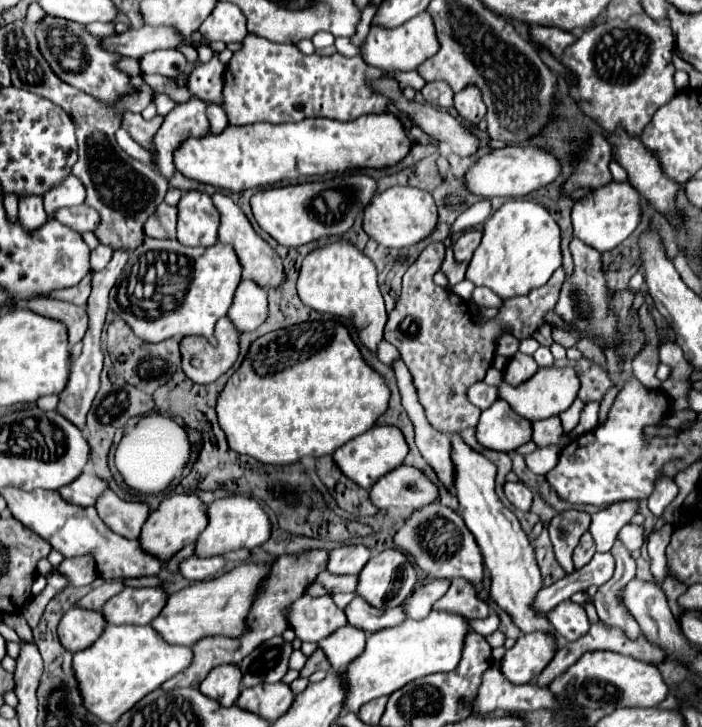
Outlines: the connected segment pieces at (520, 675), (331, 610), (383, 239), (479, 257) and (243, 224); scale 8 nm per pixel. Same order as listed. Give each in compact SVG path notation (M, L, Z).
M544 633L520 635L516 645L500 661L500 673L514 685L532 683L554 657L558 643Z
M302 595L290 607L286 607L286 621L290 629L296 633L296 637L304 641L322 641L330 633L334 633L338 627L344 627L346 615L342 609L338 609L332 601L332 597L310 597Z
M392 187L378 193L364 211L364 231L384 247L410 247L424 241L438 223L438 209L428 191L414 187Z
M508 201L484 223L482 243L478 245L474 257L468 263L466 279L472 281L476 287L492 289L500 299L506 301L518 295L528 295L532 289L542 287L550 279L550 275L560 267L560 263L562 263L560 229L556 221L548 215L548 211L532 201Z
M214 193L212 201L214 201L214 205L216 205L216 209L220 211L220 217L222 217L220 229L218 229L218 241L234 247L234 253L238 255L238 261L242 263L242 279L254 279L254 283L258 283L264 289L282 287L284 281L286 281L286 271L284 271L280 255L254 231L248 217L242 213L242 209L230 197L226 197L222 193Z

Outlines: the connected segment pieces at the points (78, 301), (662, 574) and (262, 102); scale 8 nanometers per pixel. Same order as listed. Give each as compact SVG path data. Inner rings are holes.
M92 271L86 275L86 279L82 279L82 283L78 283L78 287L66 287L62 291L48 291L44 295L50 295L50 299L66 299L74 305L84 305L88 295L90 295L90 279L92 279Z
M664 525L648 539L648 553L652 559L652 573L656 583L662 583L666 579L666 547L670 541L670 533L672 533L672 525Z
M248 33L242 41L242 47L234 51L228 69L224 73L224 109L228 111L232 125L250 125L250 123L292 123L302 121L308 117L330 117L336 121L354 121L360 115L368 113L384 113L388 99L376 95L372 89L366 87L366 79L376 79L380 69L374 69L362 61L360 55L356 57L342 57L340 53L332 57L320 55L304 55L296 45L272 43L258 35Z

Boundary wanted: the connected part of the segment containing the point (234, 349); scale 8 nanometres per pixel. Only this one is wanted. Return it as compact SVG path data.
M228 319L218 321L216 325L224 341L218 341L216 335L212 343L206 337L184 337L180 341L182 371L194 383L214 383L222 373L226 373L234 365L238 357L240 333Z

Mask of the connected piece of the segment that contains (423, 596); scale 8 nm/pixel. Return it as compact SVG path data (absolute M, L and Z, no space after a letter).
M434 579L430 581L426 587L414 591L404 603L404 611L406 611L406 619L424 619L430 609L432 609L432 603L436 599L440 599L450 587L450 581L446 579Z

